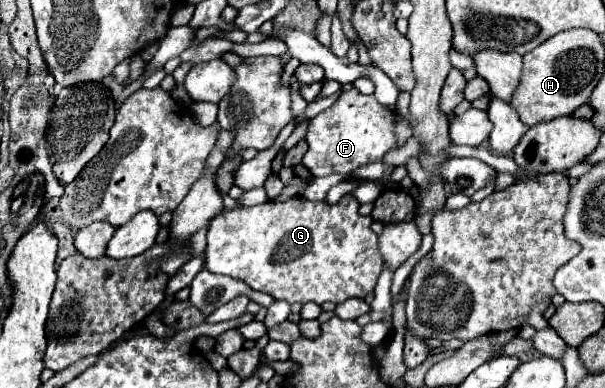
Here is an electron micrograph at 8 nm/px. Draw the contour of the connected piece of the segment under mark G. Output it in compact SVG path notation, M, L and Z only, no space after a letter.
M345 195L341 197L339 203L335 205L329 205L327 201L309 201L305 197L293 197L289 201L283 201L283 203L273 203L273 201L267 201L263 205L255 205L255 207L243 207L243 209L237 209L237 211L223 211L221 215L217 215L211 225L209 225L209 231L207 231L207 251L205 251L205 267L213 273L221 273L221 275L229 275L233 279L241 279L245 281L249 287L253 287L255 291L261 291L261 293L269 293L271 297L275 299L283 299L287 303L325 303L325 301L333 301L333 303L341 303L349 297L365 297L367 293L371 293L375 289L375 283L381 275L381 269L383 269L383 261L381 261L381 255L379 255L379 241L377 241L377 235L371 231L371 223L373 219L371 217L363 217L359 213L359 207L361 203L353 197L353 195Z

